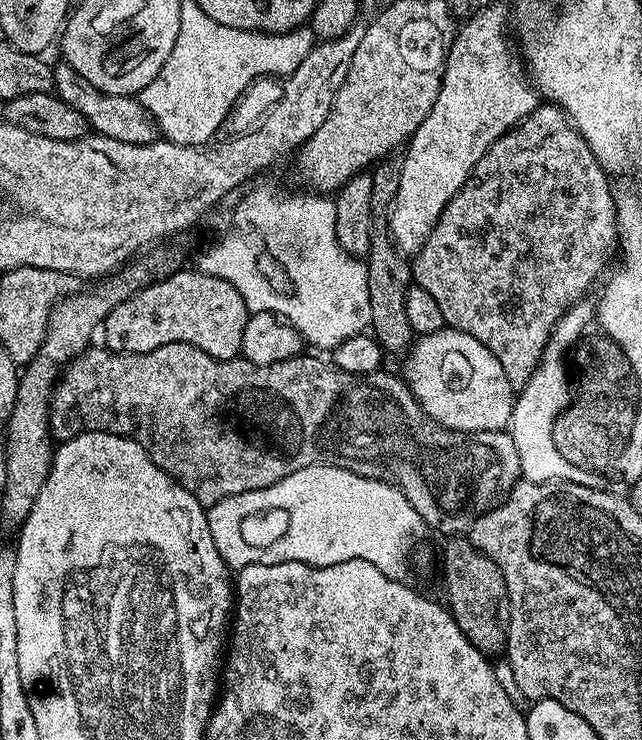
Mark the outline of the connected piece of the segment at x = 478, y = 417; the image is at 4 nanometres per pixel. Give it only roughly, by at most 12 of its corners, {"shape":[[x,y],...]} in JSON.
{"shape":[[443,326],[403,383],[443,428],[509,427],[513,386],[478,338]]}

